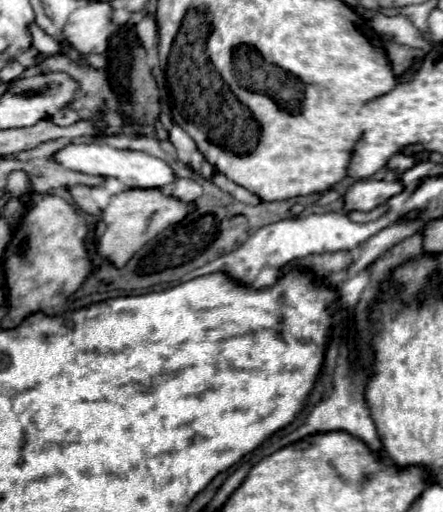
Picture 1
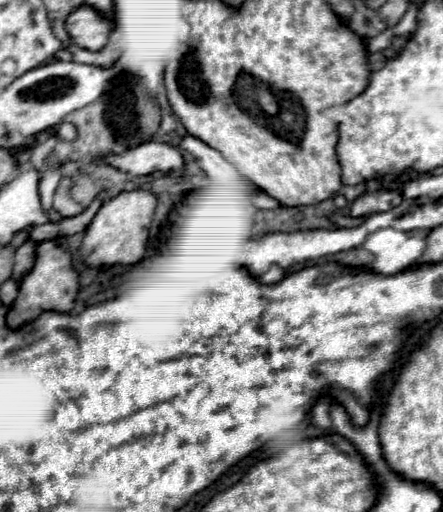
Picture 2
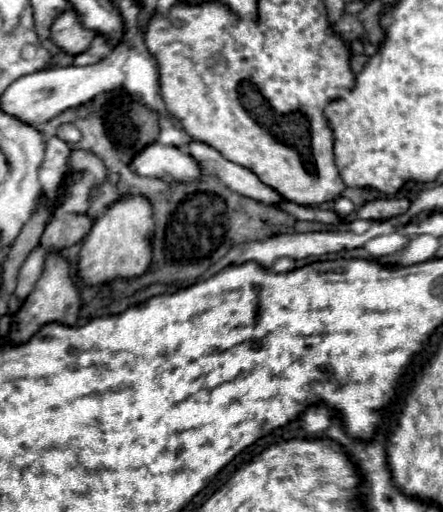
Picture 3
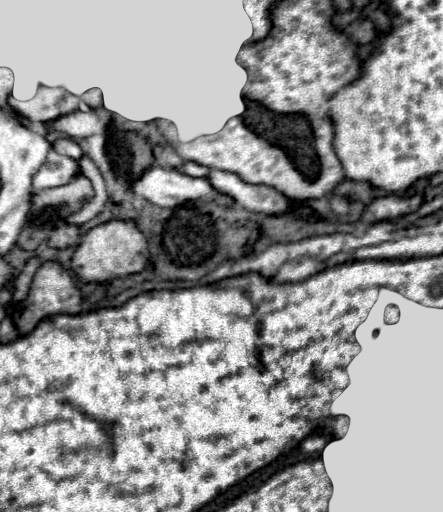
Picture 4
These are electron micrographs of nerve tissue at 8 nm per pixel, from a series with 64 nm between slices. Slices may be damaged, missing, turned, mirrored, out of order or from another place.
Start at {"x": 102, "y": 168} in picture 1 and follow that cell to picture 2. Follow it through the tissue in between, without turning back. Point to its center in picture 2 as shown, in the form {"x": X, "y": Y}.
{"x": 151, "y": 158}

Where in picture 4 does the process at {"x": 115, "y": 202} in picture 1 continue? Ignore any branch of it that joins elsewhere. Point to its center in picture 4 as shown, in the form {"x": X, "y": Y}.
{"x": 117, "y": 249}

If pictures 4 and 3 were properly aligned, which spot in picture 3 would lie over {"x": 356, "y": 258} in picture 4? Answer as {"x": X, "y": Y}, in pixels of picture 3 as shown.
{"x": 358, "y": 255}

